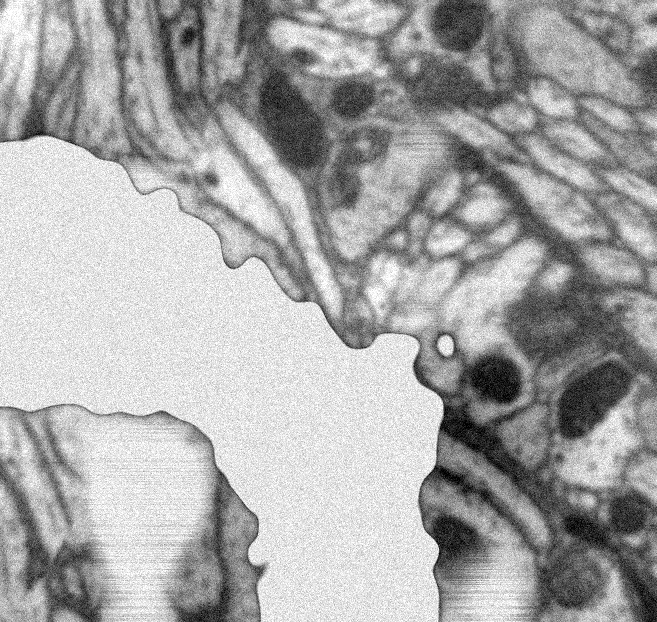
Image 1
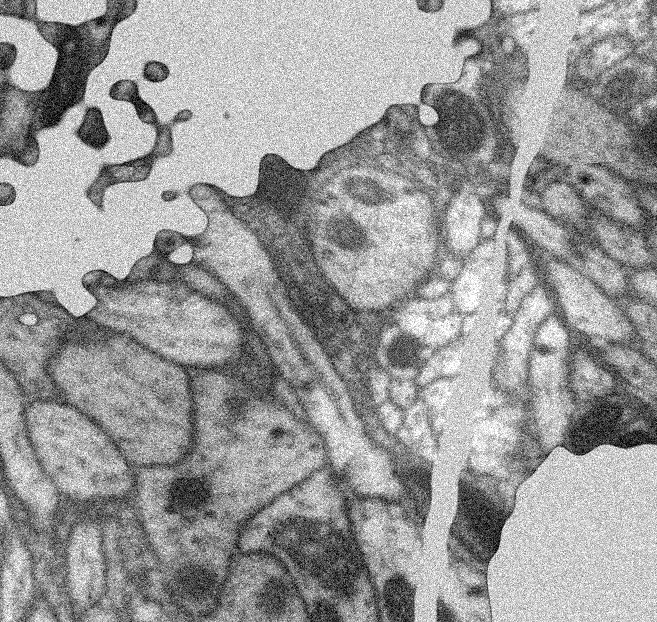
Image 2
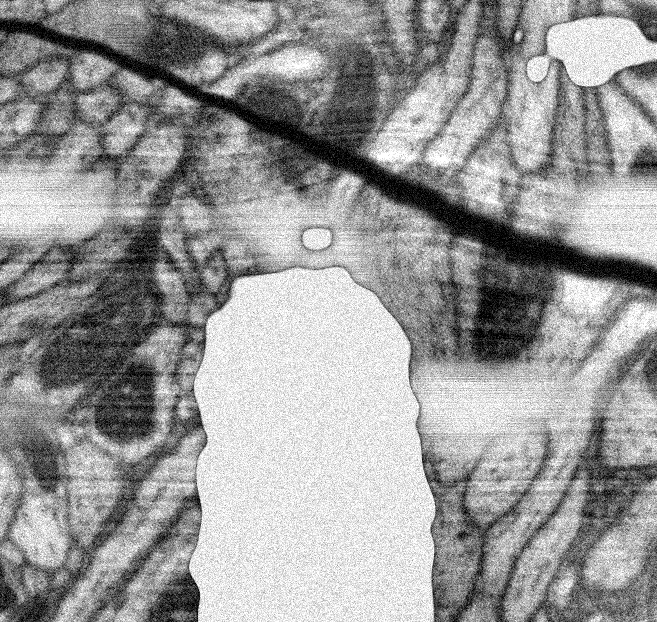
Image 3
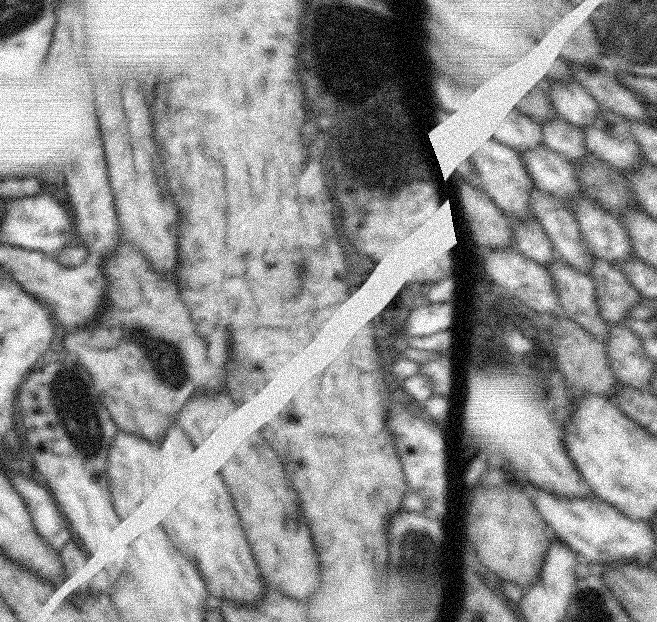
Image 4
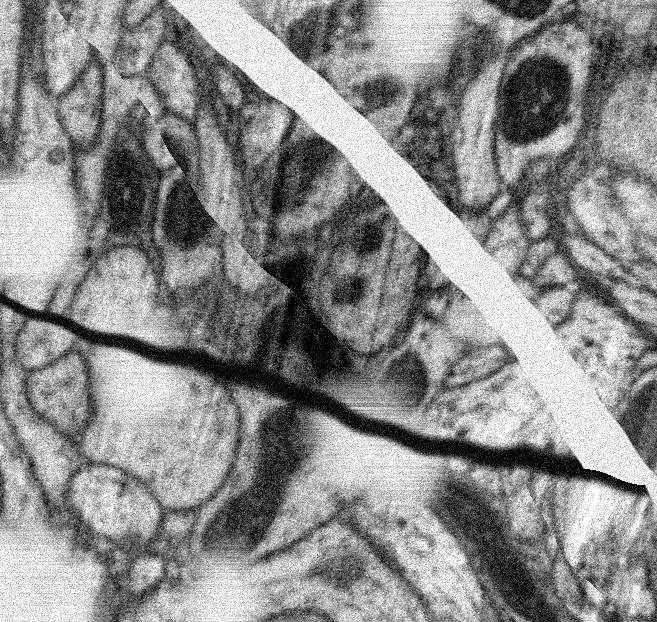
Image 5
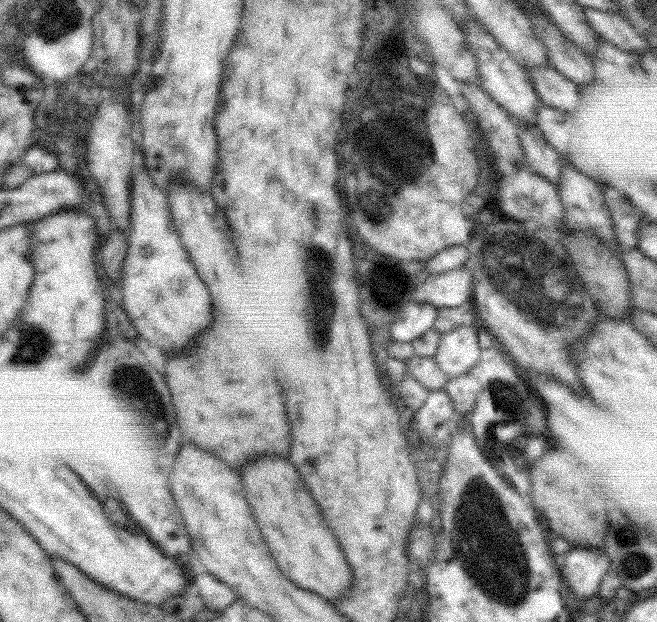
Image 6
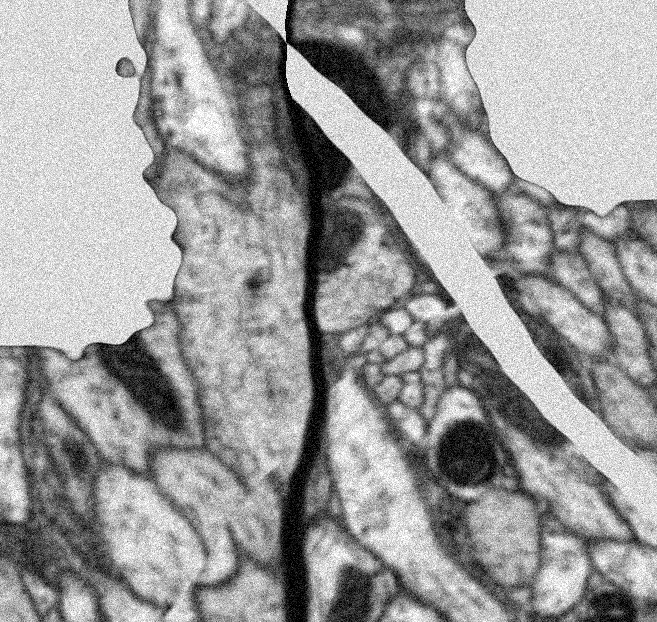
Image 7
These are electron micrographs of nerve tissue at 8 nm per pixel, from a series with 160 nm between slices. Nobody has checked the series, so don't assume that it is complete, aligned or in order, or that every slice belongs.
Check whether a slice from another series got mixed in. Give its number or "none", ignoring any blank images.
none

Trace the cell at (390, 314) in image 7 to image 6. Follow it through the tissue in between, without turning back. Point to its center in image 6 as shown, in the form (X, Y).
(452, 289)

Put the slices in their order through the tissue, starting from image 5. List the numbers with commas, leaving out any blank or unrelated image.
5, 2, 1, 3, 7, 4, 6

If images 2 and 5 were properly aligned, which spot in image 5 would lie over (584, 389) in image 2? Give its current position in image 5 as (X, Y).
(603, 353)

